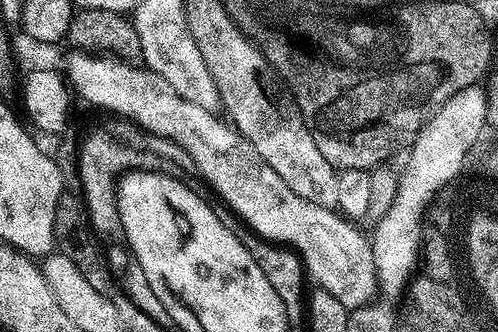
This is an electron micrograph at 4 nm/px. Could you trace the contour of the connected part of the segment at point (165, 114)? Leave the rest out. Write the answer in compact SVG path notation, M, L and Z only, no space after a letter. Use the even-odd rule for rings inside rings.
M73 52L70 55L67 82L76 93L78 90L91 105L98 106L101 110L114 110L115 113L130 118L135 125L150 130L155 137L166 138L167 141L182 146L186 156L197 165L196 173L257 237L274 244L284 244L296 251L308 277L309 274L313 277L312 285L316 289L331 292L331 296L335 296L335 300L339 300L339 304L343 304L350 312L370 301L369 296L374 295L378 289L373 243L353 227L356 225L348 217L342 216L336 209L316 206L313 202L303 200L303 196L291 192L291 188L287 188L287 184L279 180L279 172L275 172L275 168L271 168L271 164L267 164L267 160L263 160L263 156L259 156L253 145L239 131L234 130L228 121L220 122L209 111L208 105L179 96L179 92L175 92L175 88L171 88L171 84L167 84L167 80L163 80L163 76L155 71L141 64L123 62L108 56L84 52Z

